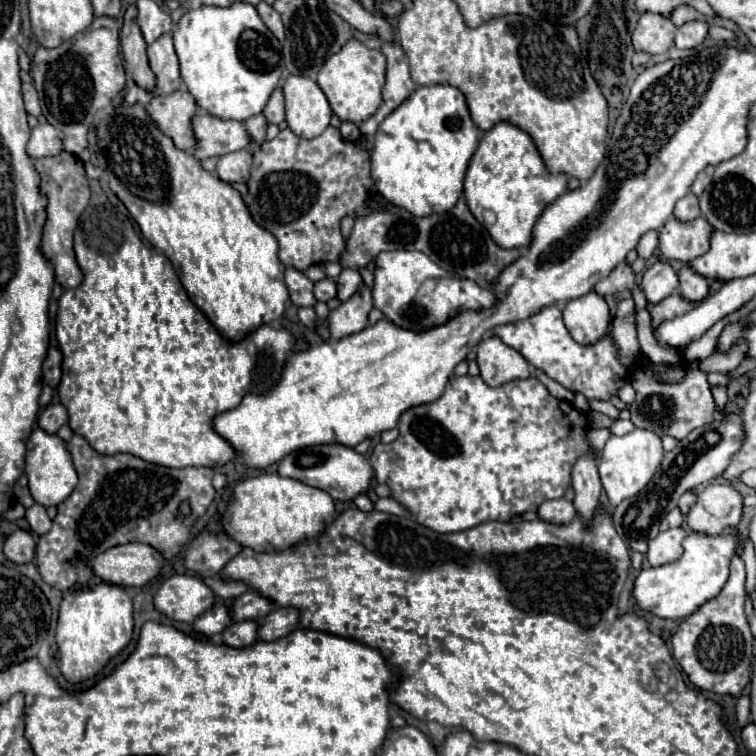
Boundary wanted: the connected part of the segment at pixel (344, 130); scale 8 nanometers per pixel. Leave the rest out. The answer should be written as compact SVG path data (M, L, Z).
M341 123L339 127L339 131L341 131L341 135L345 137L345 141L357 141L359 137L361 137L361 133L359 133L359 127L355 125L355 123Z

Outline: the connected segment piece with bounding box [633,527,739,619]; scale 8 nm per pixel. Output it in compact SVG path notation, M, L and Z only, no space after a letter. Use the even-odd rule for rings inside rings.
M725 527L719 535L689 533L683 541L685 553L681 559L661 565L641 569L635 579L633 597L643 611L651 611L665 619L685 619L697 611L705 601L717 597L729 579L729 561L737 553L739 531L737 527Z

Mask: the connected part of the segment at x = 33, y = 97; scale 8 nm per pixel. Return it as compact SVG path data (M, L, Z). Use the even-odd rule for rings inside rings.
M23 83L23 99L25 99L25 109L27 109L27 113L39 117L39 115L41 115L41 107L39 107L37 89L35 89L33 83Z

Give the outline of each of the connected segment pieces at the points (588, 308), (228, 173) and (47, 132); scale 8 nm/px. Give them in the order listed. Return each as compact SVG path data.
M593 291L569 301L563 309L563 319L579 345L595 345L607 335L611 325L611 313L605 299Z
M241 149L241 151L221 155L217 161L217 167L215 167L219 179L229 181L229 183L247 181L249 169L251 169L251 151L249 149Z
M45 123L45 125L37 125L31 131L31 139L27 145L27 153L29 157L51 157L51 155L59 155L63 149L63 133Z

